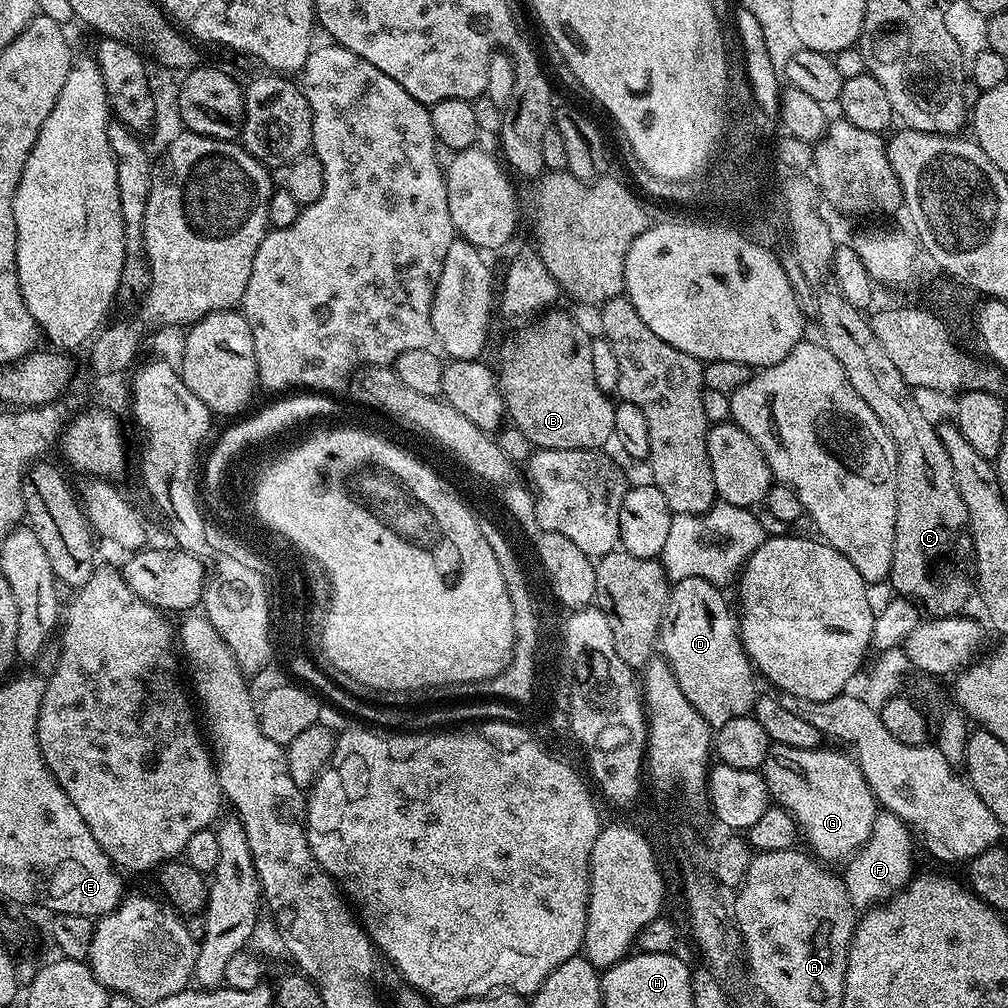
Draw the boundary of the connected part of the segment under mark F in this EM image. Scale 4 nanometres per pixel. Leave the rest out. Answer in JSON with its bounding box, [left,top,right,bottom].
[842,811,914,910]

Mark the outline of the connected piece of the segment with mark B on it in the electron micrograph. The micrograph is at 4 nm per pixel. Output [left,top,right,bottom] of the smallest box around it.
[498,310,614,450]

